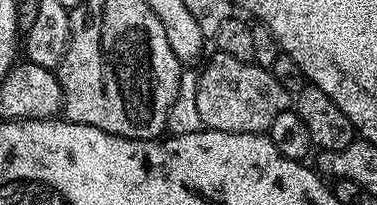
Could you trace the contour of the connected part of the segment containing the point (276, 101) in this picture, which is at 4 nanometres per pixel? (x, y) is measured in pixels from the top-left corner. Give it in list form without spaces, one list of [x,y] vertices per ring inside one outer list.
[[[220,51],[214,55],[201,68],[197,86],[197,110],[201,113],[204,129],[212,132],[266,133],[273,126],[273,118],[292,107],[292,93],[277,82],[272,72],[254,62],[229,58],[229,54]]]

